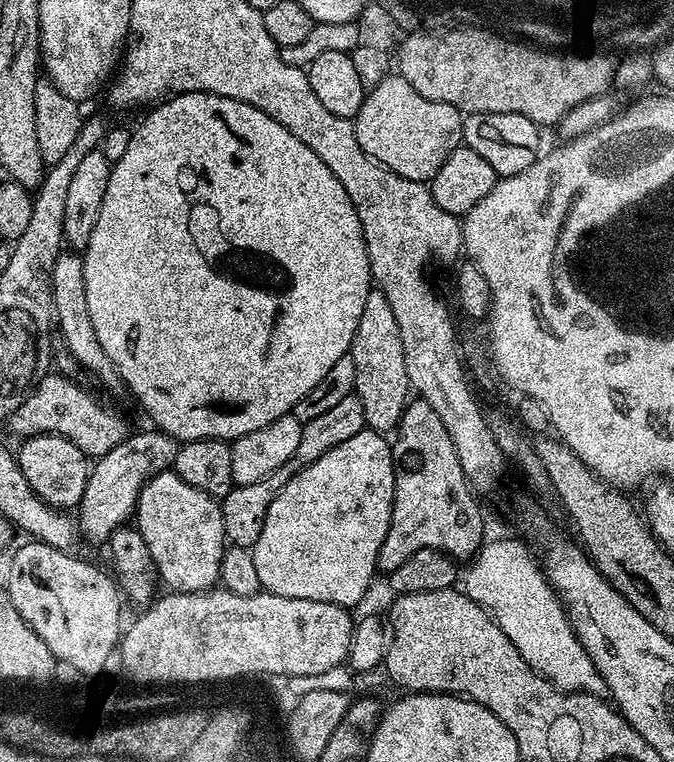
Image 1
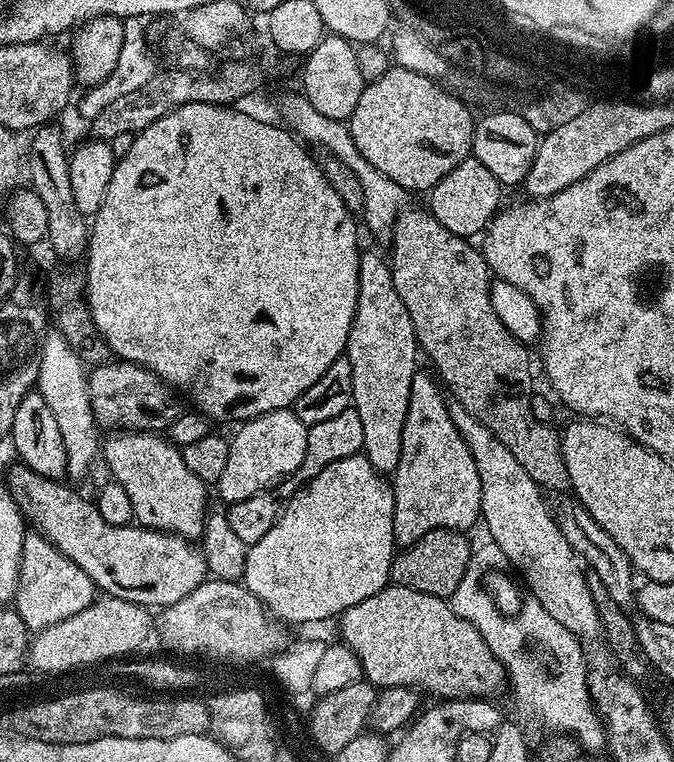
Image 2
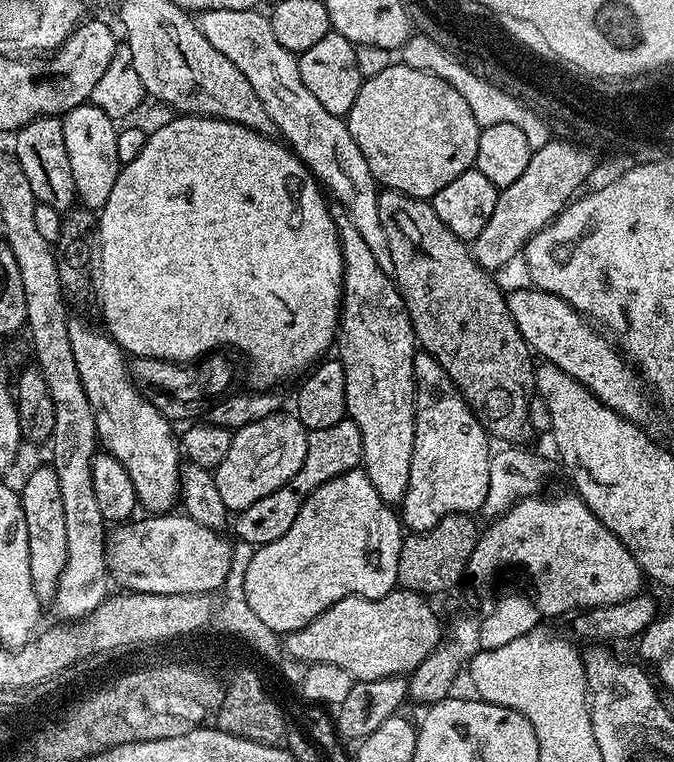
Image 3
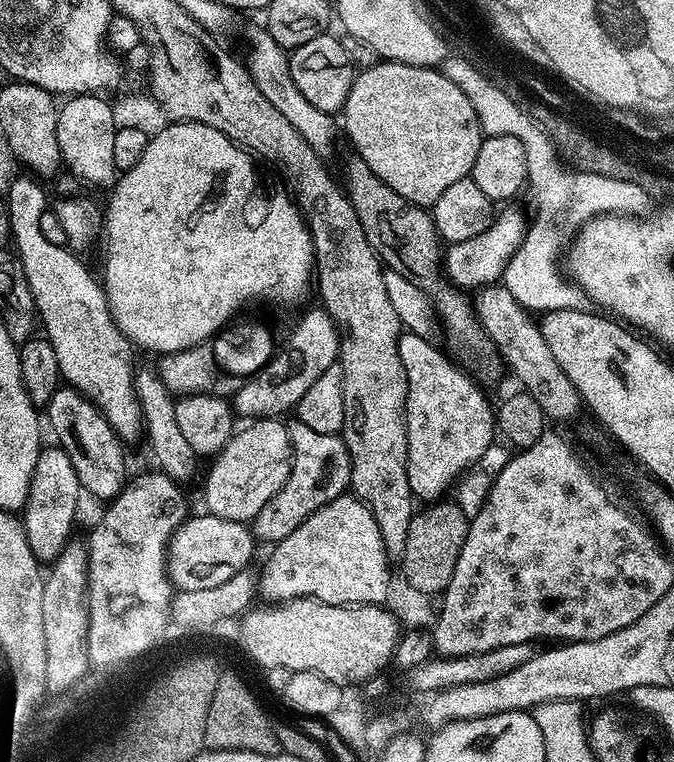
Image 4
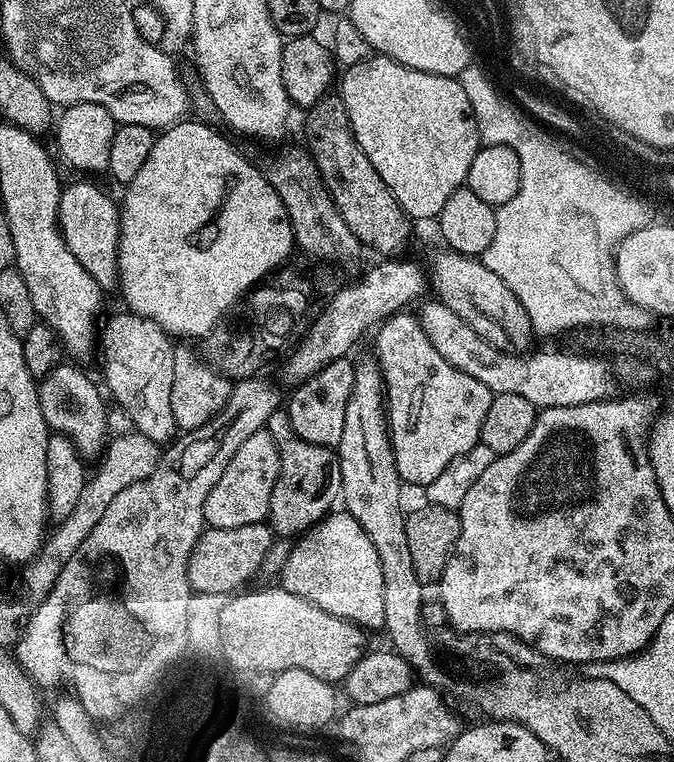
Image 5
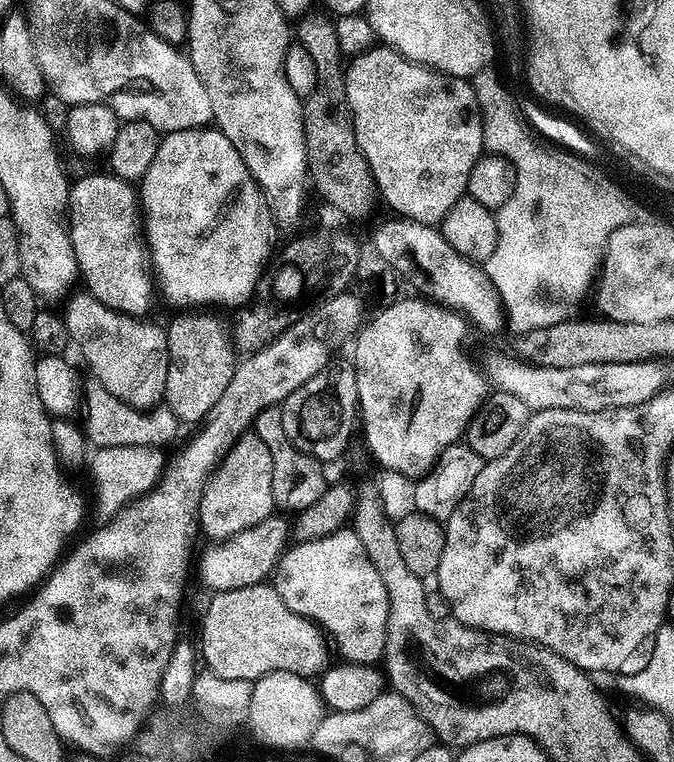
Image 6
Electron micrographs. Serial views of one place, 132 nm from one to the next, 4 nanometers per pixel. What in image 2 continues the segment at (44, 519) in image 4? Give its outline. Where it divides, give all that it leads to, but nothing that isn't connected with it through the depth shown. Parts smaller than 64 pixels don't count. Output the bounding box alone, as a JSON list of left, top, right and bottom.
[14,530,98,630]

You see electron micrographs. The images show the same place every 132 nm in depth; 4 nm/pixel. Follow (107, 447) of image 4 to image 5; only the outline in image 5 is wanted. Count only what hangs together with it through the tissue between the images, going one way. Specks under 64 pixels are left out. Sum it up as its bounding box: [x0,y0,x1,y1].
[37,362,108,462]

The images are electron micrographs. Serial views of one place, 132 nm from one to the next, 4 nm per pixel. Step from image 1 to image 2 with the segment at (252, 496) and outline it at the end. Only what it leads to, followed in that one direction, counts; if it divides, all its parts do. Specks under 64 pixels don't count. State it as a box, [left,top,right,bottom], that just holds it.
[226,407,363,545]

